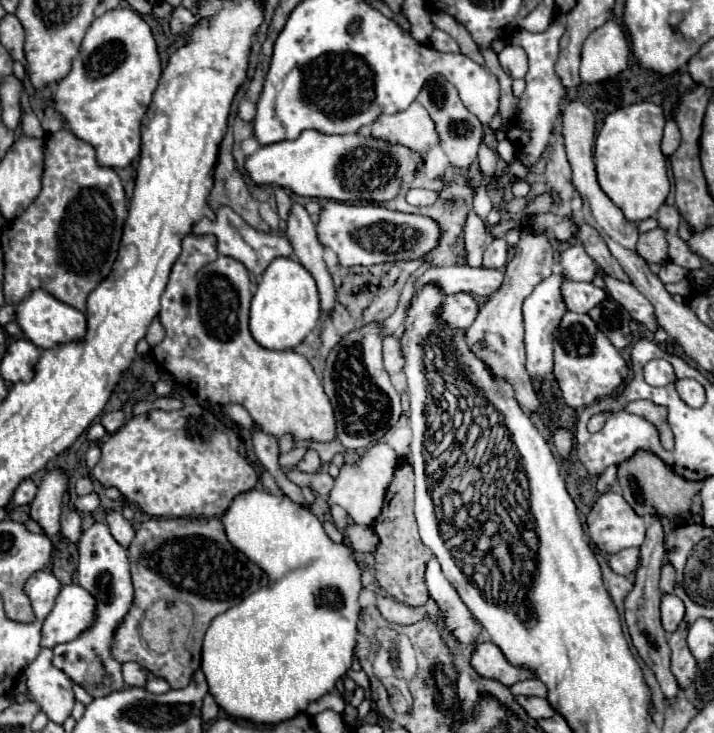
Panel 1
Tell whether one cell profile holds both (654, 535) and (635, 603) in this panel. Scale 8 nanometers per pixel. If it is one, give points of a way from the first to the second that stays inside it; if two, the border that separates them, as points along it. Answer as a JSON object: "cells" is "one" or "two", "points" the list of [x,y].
{"cells":"one","points":[[655,556],[640,585]]}

